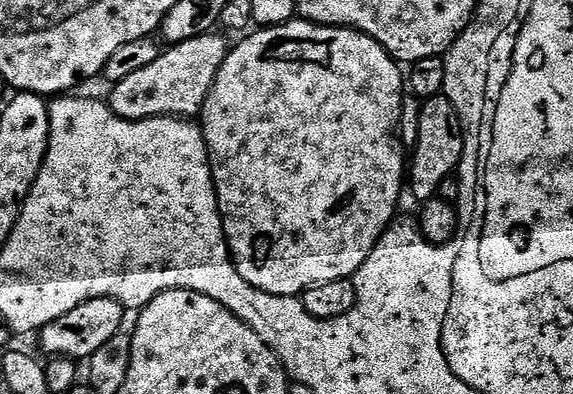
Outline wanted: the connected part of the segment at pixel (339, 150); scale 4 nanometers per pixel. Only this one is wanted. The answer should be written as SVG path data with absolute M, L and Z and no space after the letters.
M296 18L276 28L259 28L250 34L244 35L240 40L243 41L241 41L236 48L234 45L234 47L228 51L225 62L221 66L221 70L217 74L213 86L209 90L209 98L203 104L203 111L201 113L203 137L207 143L207 153L211 159L211 173L215 179L215 193L219 199L219 213L223 219L223 229L227 235L227 244L231 247L231 259L234 260L237 270L241 274L241 278L245 278L245 282L249 282L253 286L257 286L261 290L265 290L274 296L302 297L303 293L308 292L311 288L325 286L325 282L351 280L355 275L355 271L365 262L365 258L369 258L373 246L396 219L395 207L399 204L399 195L405 192L405 152L403 156L402 150L404 151L404 149L401 147L401 141L397 135L401 110L403 109L403 97L405 95L404 73L403 76L399 73L399 71L401 71L400 65L373 37L366 36L364 32L357 32L354 28L337 28L326 24L313 24L310 20Z

